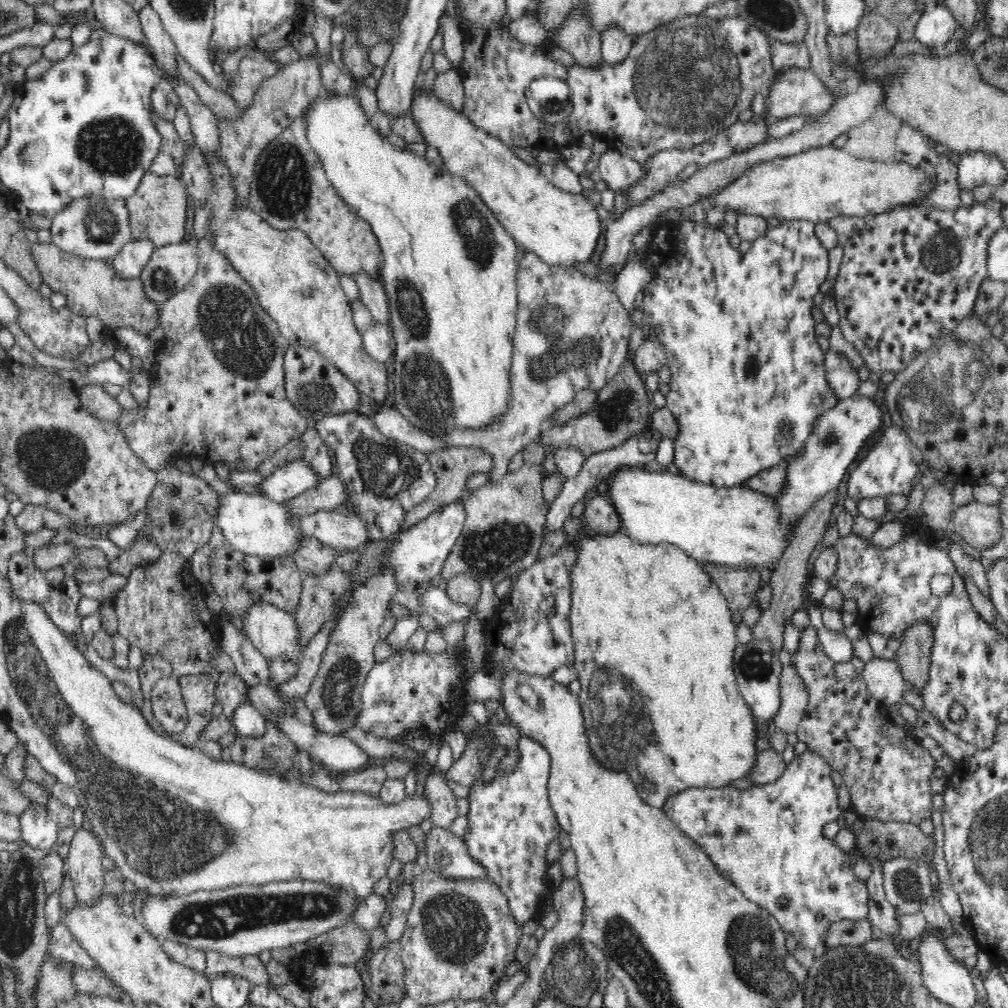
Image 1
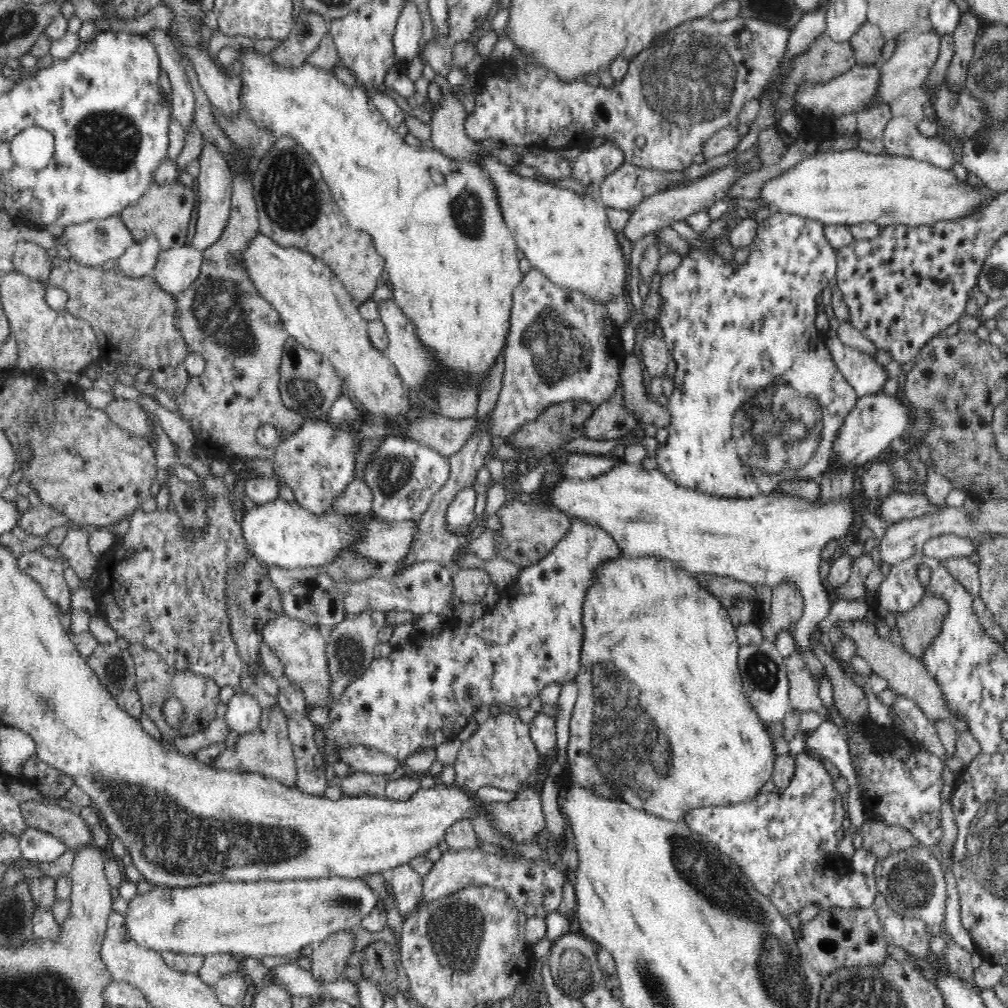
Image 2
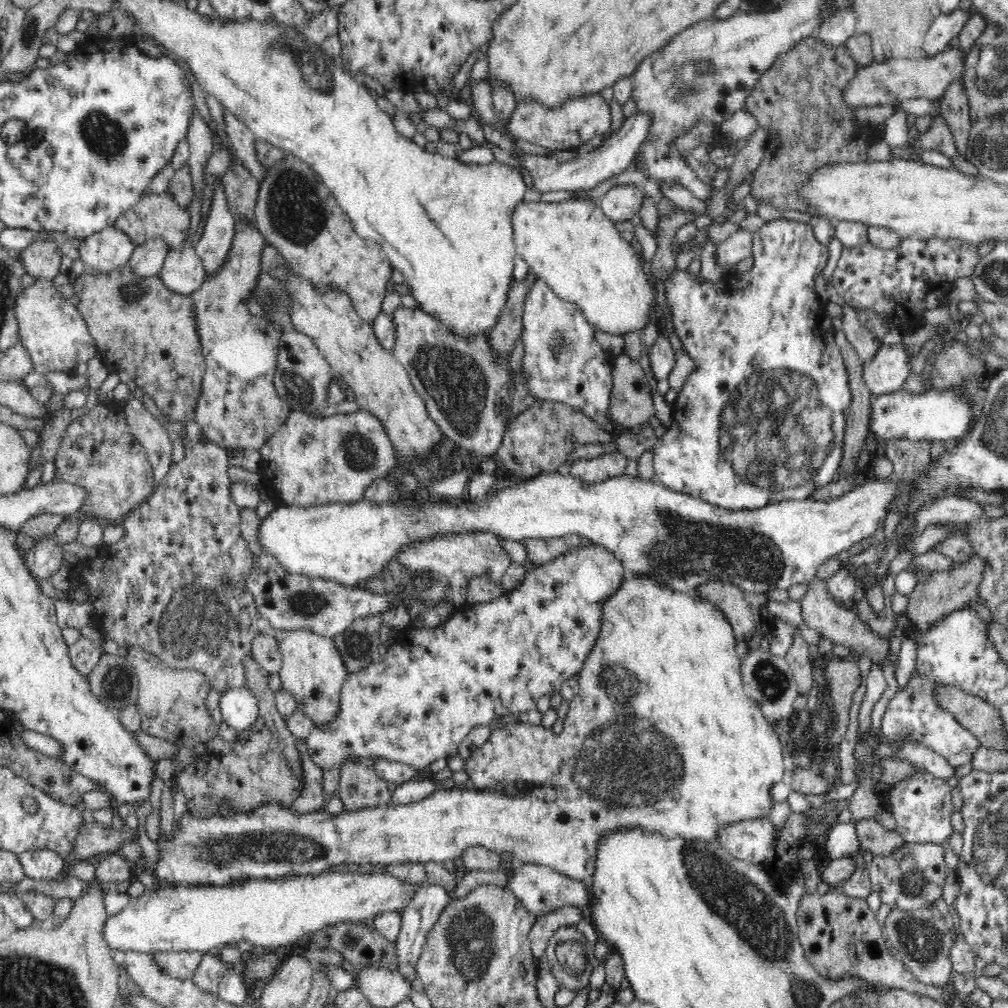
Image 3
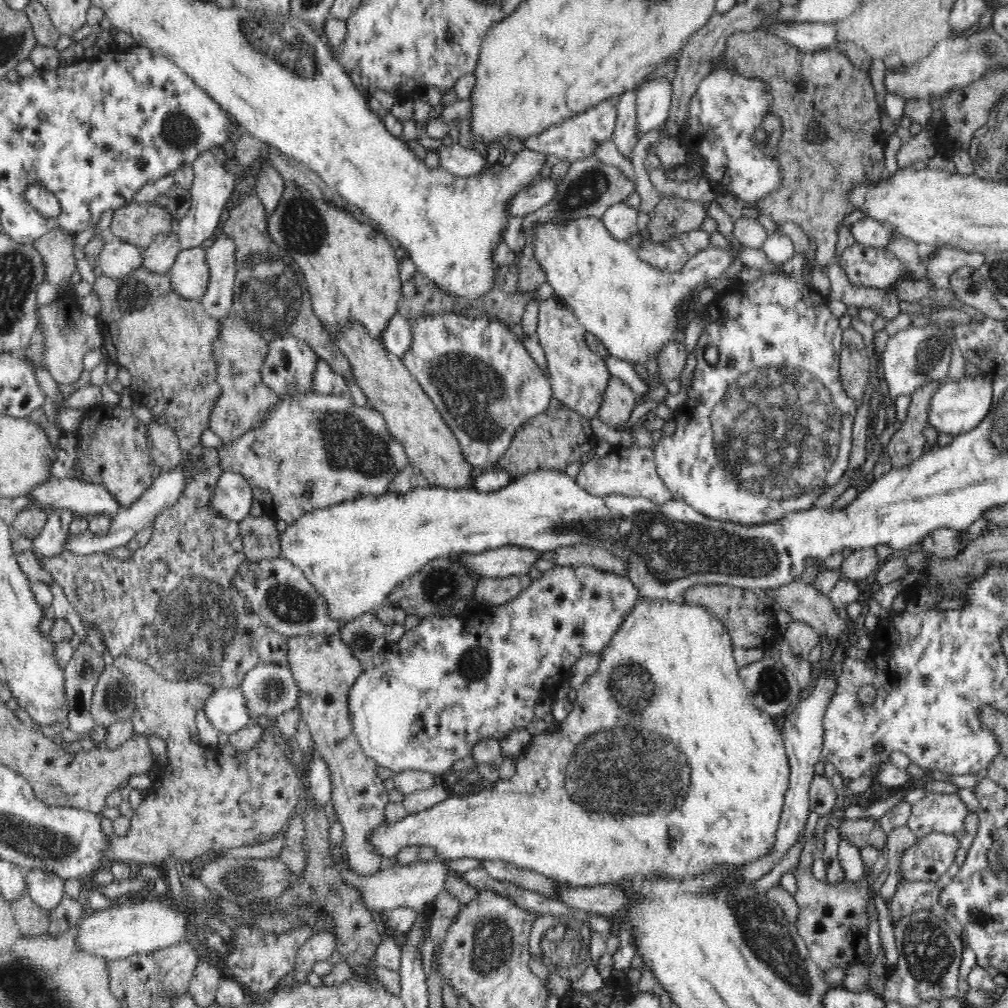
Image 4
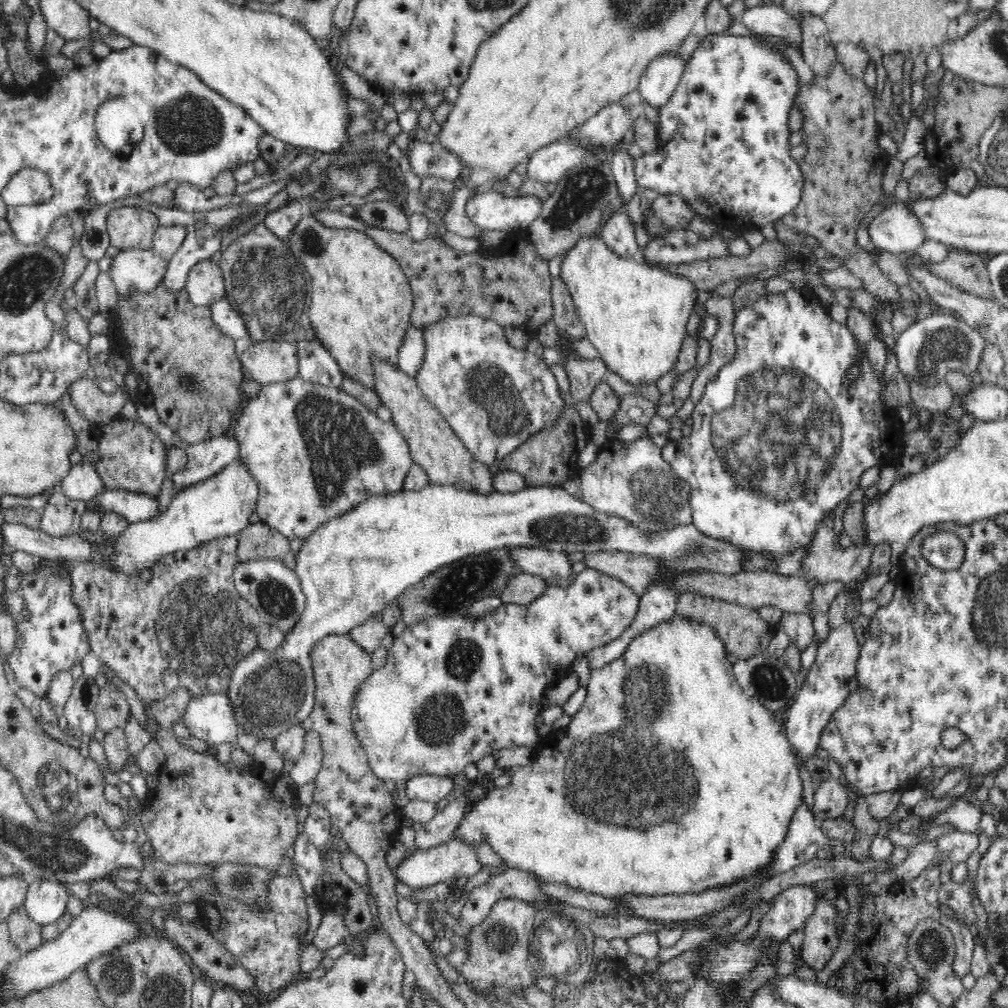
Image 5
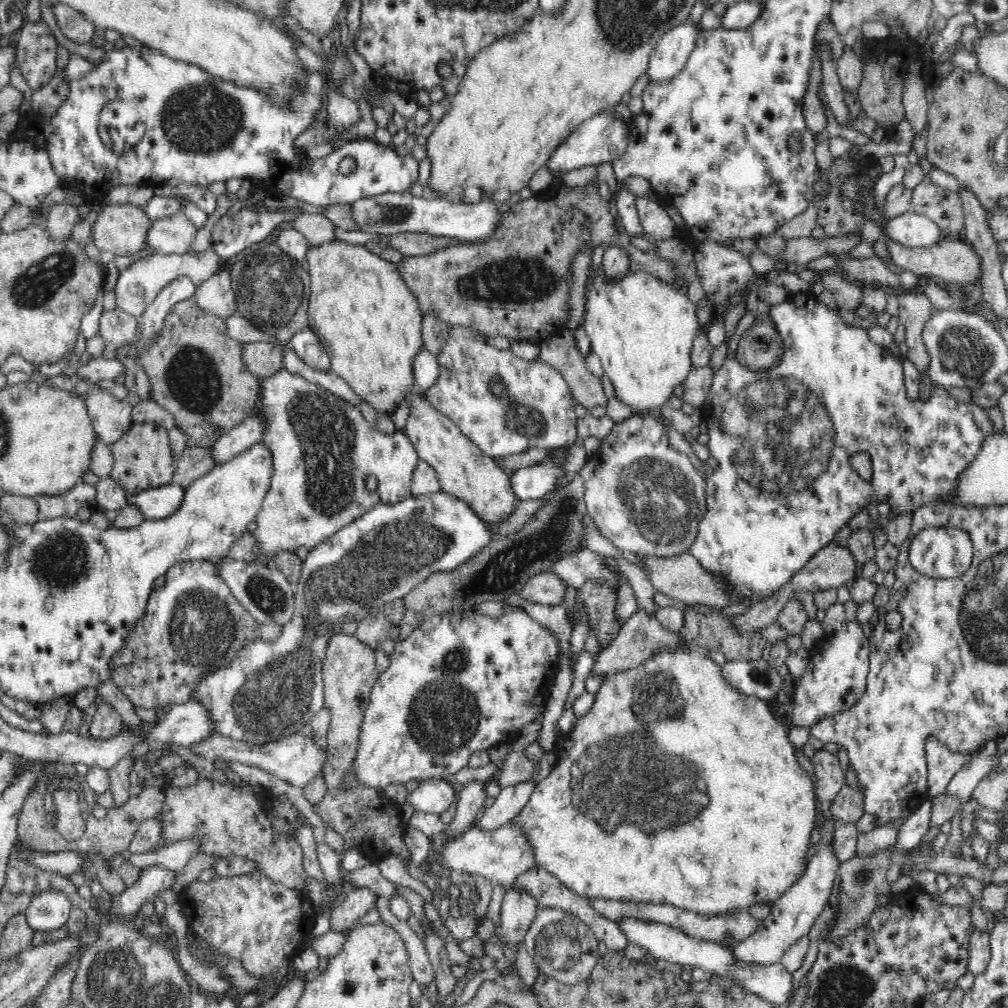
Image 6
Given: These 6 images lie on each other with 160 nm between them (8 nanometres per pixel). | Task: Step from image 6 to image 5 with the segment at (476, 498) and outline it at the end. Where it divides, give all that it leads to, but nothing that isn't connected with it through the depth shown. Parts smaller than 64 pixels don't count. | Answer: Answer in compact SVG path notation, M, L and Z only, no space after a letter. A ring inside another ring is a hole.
M372 358L372 365L374 365L375 392L383 406L391 410L393 418L391 422L406 439L412 460L426 471L429 484L452 485L458 489L472 490L480 494L494 492L494 479L492 479L494 475L490 473L489 466L470 454L444 415L420 391L416 378L408 376L398 365L392 366L377 358Z

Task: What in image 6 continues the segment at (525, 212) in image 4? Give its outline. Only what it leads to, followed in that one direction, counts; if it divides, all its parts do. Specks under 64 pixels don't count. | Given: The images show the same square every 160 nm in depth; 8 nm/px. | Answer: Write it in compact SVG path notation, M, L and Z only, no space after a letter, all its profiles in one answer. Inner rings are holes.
M408 191L402 194L388 194L388 205L378 205L374 197L359 198L351 204L352 216L357 224L357 230L364 234L398 234L398 232L412 232L412 234L431 234L438 238L458 238L461 242L469 243L485 239L496 230L499 220L503 217L498 213L498 202L482 197L478 203L467 204L452 201L449 198L439 199L413 196Z

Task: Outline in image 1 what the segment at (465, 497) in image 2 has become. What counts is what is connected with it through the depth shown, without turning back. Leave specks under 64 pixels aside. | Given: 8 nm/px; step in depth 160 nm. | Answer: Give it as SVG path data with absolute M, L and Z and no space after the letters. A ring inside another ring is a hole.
M458 501L444 505L432 512L428 518L422 519L422 522L415 523L412 530L402 534L394 542L394 546L390 550L390 558L384 568L392 566L396 570L394 580L398 581L398 586L409 584L414 587L429 581L434 576L438 577L444 566L444 561L462 533L464 522L466 522L466 513L463 512L462 505L458 505Z

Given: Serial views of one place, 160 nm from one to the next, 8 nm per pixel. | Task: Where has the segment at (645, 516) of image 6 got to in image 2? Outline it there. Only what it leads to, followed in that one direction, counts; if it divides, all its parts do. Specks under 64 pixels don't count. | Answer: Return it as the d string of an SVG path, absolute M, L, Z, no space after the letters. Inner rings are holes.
M569 454L564 456L562 472L564 476L572 477L572 479L586 479L596 477L610 469L620 460L613 456L592 456Z

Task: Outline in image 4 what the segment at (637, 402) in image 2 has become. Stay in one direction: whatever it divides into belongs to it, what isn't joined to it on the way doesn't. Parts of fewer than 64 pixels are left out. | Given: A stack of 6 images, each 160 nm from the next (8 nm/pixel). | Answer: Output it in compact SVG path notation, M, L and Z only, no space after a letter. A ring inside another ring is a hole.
M611 376L597 417L613 428L621 426L630 418L637 400L636 393L622 379Z

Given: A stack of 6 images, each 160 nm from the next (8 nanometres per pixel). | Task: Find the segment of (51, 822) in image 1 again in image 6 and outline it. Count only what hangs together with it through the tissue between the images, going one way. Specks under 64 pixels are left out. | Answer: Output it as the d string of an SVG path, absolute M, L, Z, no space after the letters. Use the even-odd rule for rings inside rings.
M48 890L31 896L24 913L32 930L48 932L62 928L70 918L70 910L71 900L66 895Z

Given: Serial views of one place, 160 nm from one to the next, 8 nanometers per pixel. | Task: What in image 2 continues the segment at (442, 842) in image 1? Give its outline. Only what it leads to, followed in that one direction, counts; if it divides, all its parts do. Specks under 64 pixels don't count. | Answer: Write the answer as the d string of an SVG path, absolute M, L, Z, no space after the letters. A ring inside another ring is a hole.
M449 848L441 854L438 861L432 864L432 871L423 880L421 899L416 908L430 902L431 899L456 894L467 887L488 885L508 893L516 906L528 917L539 916L546 918L560 906L565 886L571 879L570 874L562 870L554 861L542 860L513 860L494 853L480 851L479 848L470 850L454 850Z

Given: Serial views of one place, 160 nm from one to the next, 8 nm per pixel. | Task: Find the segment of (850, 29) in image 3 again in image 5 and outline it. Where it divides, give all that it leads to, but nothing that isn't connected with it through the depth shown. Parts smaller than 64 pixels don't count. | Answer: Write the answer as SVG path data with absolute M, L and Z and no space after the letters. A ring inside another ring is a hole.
M760 5L745 8L742 22L750 32L760 35L778 36L788 46L800 49L800 21L791 16L781 6Z

